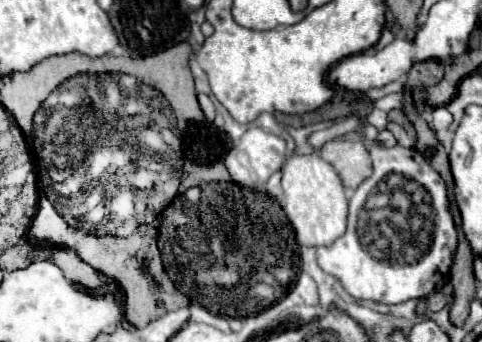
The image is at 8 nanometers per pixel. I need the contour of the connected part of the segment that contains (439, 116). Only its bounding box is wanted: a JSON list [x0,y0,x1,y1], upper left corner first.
[431,106,453,130]

